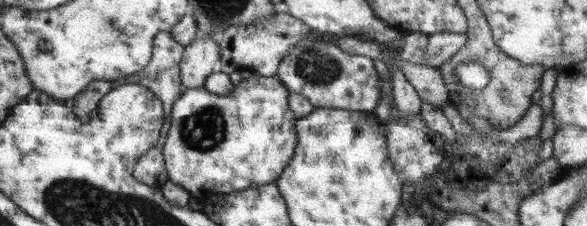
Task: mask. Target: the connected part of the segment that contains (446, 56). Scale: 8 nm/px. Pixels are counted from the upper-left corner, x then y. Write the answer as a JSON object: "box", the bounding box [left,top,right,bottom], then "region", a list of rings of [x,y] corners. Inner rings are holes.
{"box":[426,33,469,68],"region":[[[431,33],[426,47],[426,66],[438,68],[456,55],[469,41],[469,34]]]}

